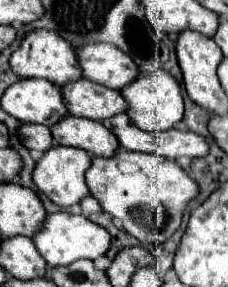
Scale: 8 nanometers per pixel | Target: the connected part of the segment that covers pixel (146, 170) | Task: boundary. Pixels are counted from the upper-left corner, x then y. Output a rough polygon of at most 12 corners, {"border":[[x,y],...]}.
{"border":[[127,149],[93,157],[91,195],[143,245],[179,229],[197,183]]}

